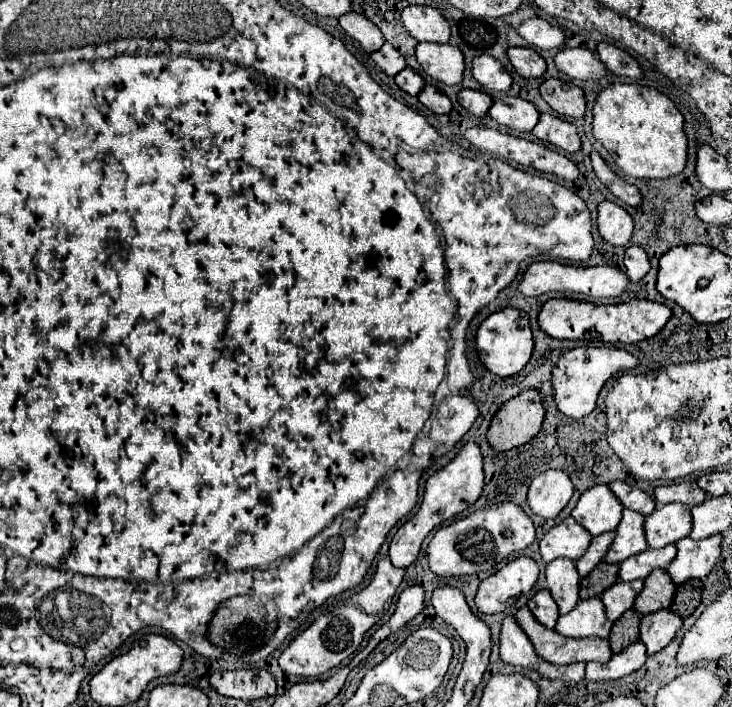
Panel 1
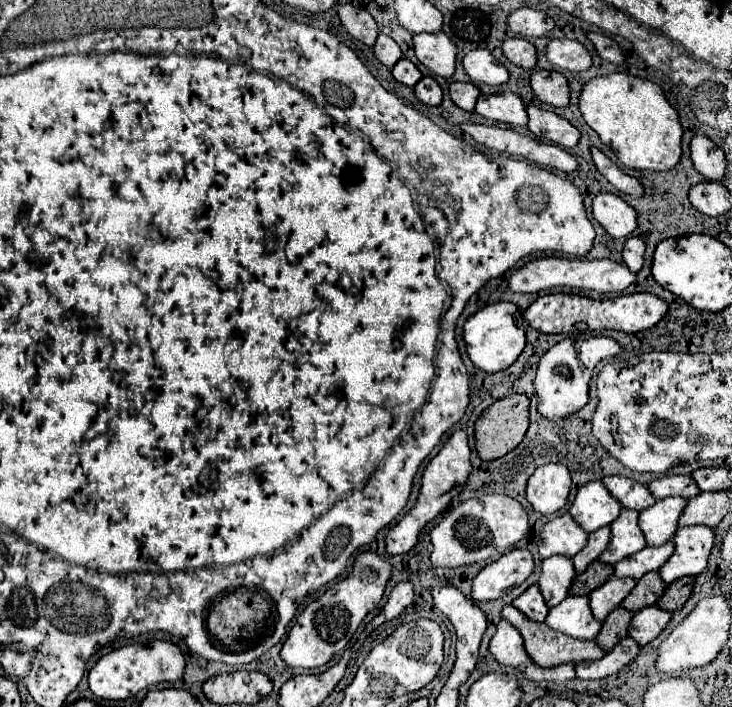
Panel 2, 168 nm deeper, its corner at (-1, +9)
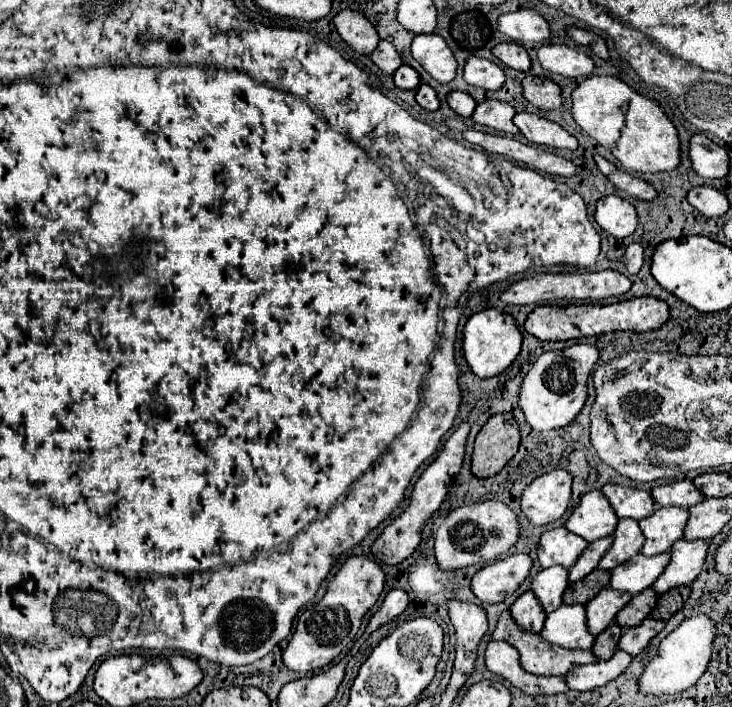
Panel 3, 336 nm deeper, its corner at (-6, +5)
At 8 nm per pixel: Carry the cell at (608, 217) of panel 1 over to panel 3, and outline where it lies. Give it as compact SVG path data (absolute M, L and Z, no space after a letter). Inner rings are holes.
M606 195L596 203L596 223L616 239L632 235L638 227L638 215L630 201L620 195Z

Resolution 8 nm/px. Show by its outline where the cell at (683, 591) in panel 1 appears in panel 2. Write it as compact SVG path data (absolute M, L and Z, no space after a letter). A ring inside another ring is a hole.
M681 577L681 579L673 581L665 589L663 597L657 601L657 607L665 609L665 611L671 611L671 613L681 609L685 605L685 601L689 599L691 591L693 591L693 585L695 585L695 577Z

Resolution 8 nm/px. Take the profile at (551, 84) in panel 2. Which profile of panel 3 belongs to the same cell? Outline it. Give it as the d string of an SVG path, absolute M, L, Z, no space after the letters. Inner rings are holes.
M526 75L526 79L522 81L522 87L524 87L524 97L532 105L546 111L562 109L562 91L552 79Z

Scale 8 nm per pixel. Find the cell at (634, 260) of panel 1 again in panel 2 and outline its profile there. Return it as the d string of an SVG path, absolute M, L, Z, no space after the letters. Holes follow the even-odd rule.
M629 237L625 241L623 261L629 267L629 271L637 273L643 267L643 253L645 253L645 243L639 237Z

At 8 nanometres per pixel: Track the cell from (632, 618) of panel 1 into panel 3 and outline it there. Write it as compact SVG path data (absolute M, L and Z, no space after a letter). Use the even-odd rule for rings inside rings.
M612 623L610 627L606 627L594 641L594 655L602 661L610 659L618 647L618 641L620 641L620 635L622 635L622 627L618 623Z

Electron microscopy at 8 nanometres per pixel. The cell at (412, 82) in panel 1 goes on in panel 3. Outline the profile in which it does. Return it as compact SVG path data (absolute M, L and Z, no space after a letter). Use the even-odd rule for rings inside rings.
M402 65L394 73L394 83L400 89L416 89L420 85L420 77L418 77L418 73L410 65Z

